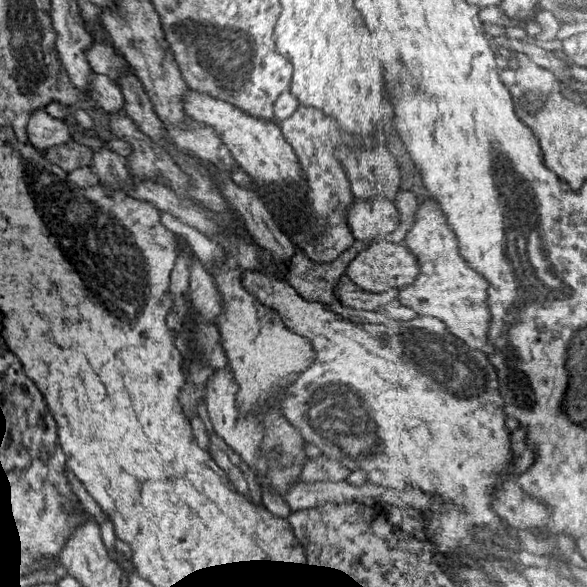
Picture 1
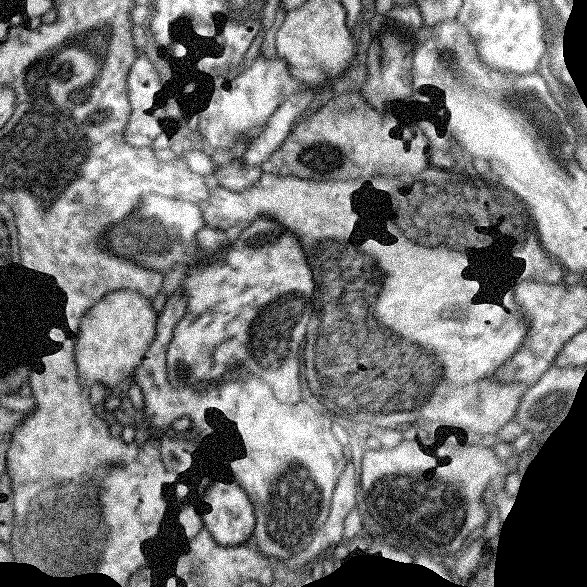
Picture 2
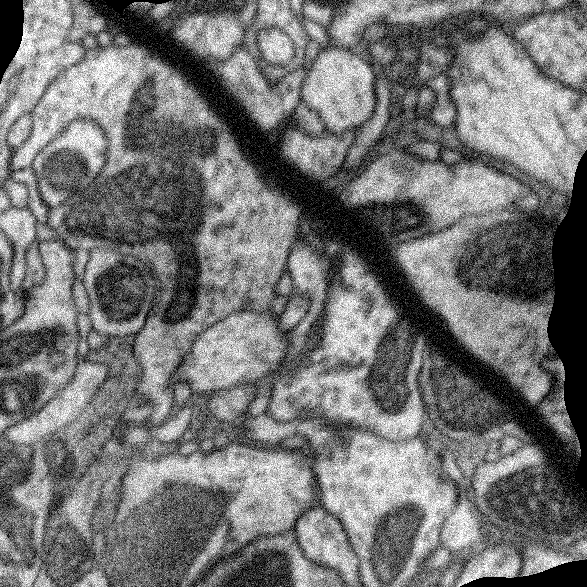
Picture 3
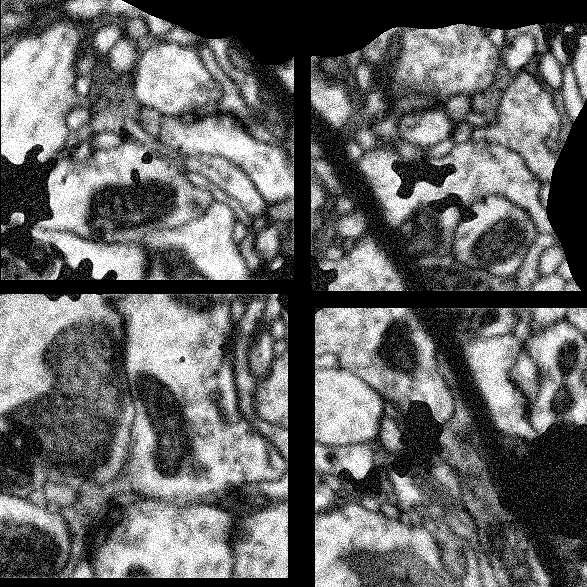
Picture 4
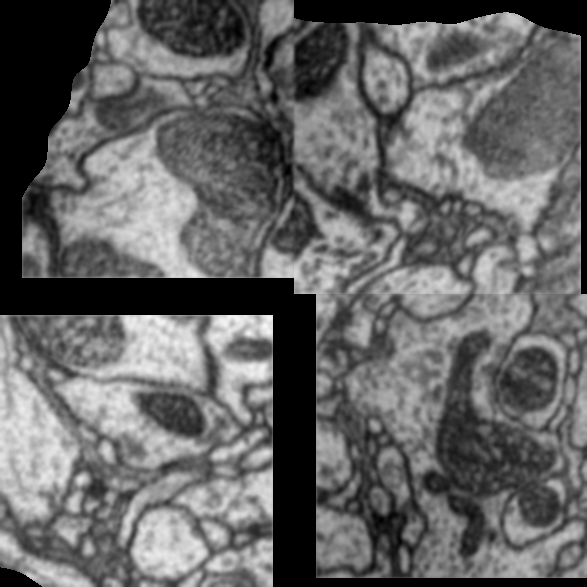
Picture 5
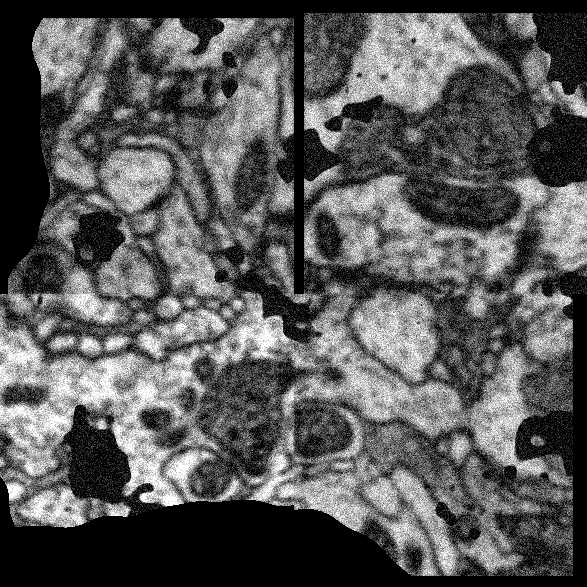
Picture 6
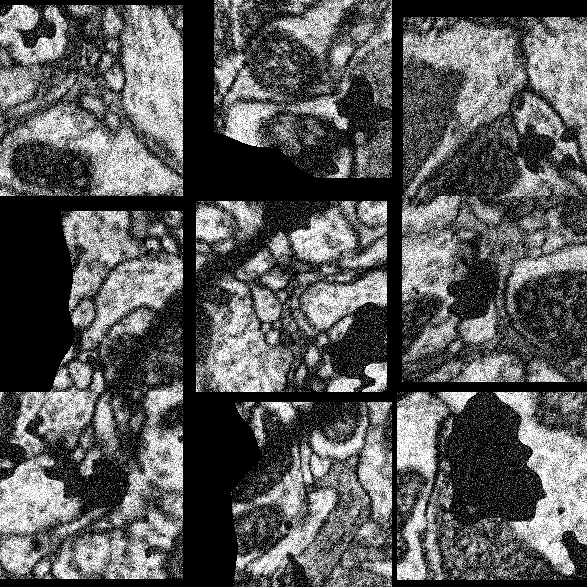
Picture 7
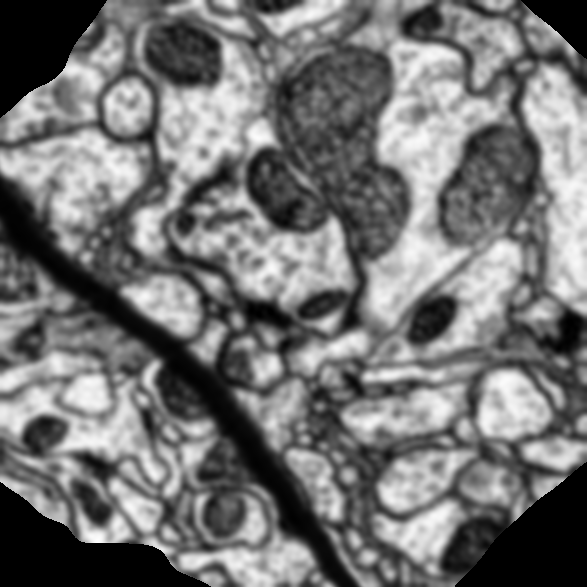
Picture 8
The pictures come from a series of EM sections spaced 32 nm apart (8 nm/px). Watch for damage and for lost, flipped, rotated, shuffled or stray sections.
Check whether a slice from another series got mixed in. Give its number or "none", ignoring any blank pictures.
1

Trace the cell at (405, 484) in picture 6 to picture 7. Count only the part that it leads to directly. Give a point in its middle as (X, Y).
(321, 503)

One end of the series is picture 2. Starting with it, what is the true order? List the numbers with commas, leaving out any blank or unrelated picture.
2, 8, 6, 5, 3, 7, 4

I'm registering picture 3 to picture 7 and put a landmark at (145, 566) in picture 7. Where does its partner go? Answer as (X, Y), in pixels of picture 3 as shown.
(355, 383)

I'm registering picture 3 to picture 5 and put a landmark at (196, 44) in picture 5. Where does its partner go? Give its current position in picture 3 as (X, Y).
(525, 478)

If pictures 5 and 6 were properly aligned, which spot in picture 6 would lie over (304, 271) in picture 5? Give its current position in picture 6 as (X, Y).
(427, 234)

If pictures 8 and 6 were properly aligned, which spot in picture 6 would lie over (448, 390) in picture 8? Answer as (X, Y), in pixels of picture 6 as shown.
(184, 215)

